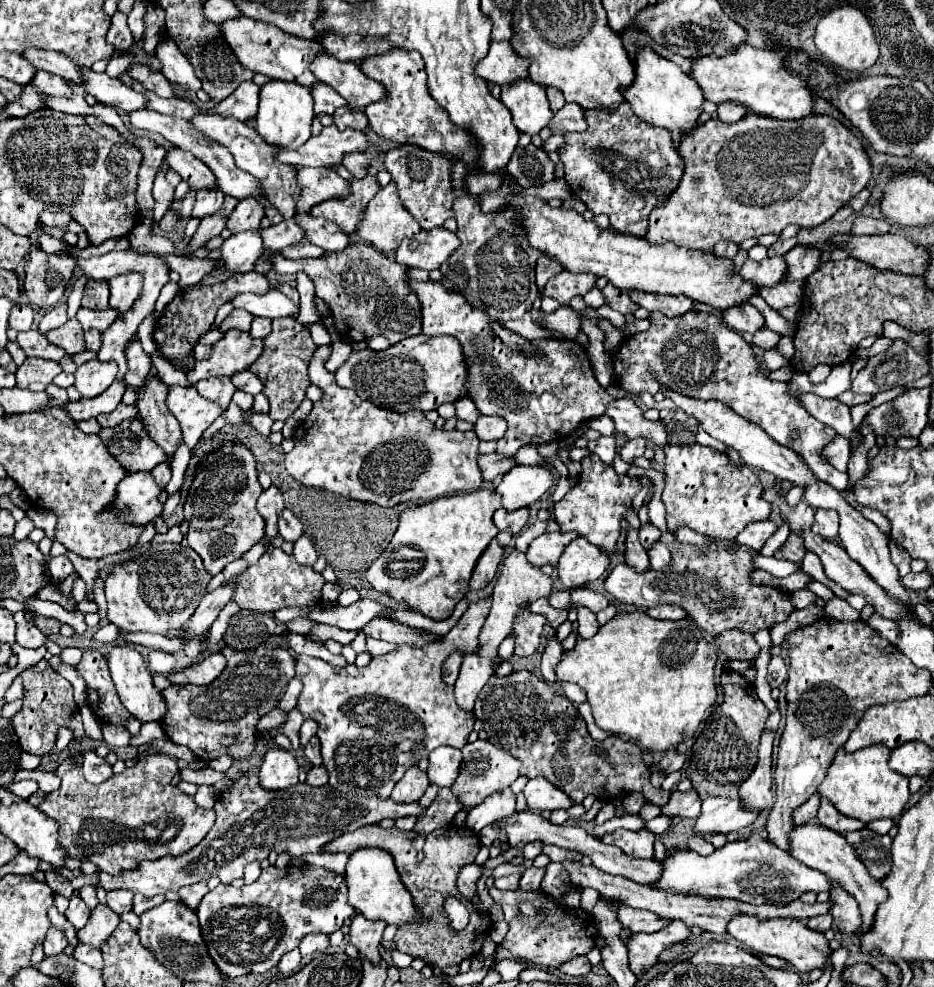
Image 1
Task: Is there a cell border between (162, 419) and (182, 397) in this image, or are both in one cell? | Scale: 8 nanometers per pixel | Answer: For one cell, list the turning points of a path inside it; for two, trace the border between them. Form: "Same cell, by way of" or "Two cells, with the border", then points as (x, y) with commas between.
Two cells, with the border (169, 387), (167, 405), (170, 409), (170, 412), (174, 415), (174, 418), (176, 418), (176, 420), (178, 420), (178, 422), (180, 423), (183, 441)

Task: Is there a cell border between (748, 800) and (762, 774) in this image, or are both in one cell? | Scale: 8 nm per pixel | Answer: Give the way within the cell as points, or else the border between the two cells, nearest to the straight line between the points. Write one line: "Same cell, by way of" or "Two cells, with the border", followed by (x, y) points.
Same cell, by way of (752, 786)

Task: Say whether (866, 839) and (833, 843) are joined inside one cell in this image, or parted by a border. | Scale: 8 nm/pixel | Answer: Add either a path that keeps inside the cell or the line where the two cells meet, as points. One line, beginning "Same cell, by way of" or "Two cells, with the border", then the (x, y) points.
Two cells, with the border (844, 835), (846, 840), (854, 847), (858, 860), (868, 869), (870, 876), (882, 883)

